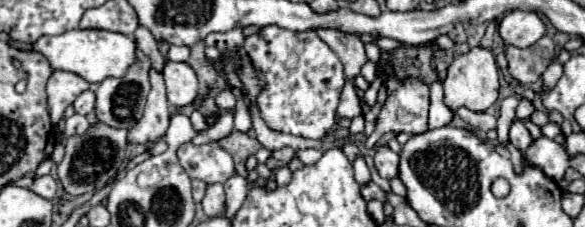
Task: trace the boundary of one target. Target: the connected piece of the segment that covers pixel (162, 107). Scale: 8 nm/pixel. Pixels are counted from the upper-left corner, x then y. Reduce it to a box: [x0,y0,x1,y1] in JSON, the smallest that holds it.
[129,68,169,144]

